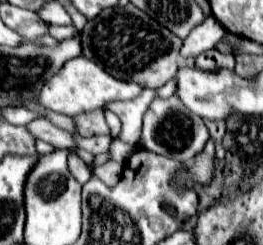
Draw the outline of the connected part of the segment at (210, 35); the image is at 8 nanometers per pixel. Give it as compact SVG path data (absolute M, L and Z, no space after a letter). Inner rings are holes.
M207 17L197 29L189 33L189 37L183 41L181 49L181 61L189 57L197 57L199 53L215 47L215 43L225 35L223 25L215 17Z

